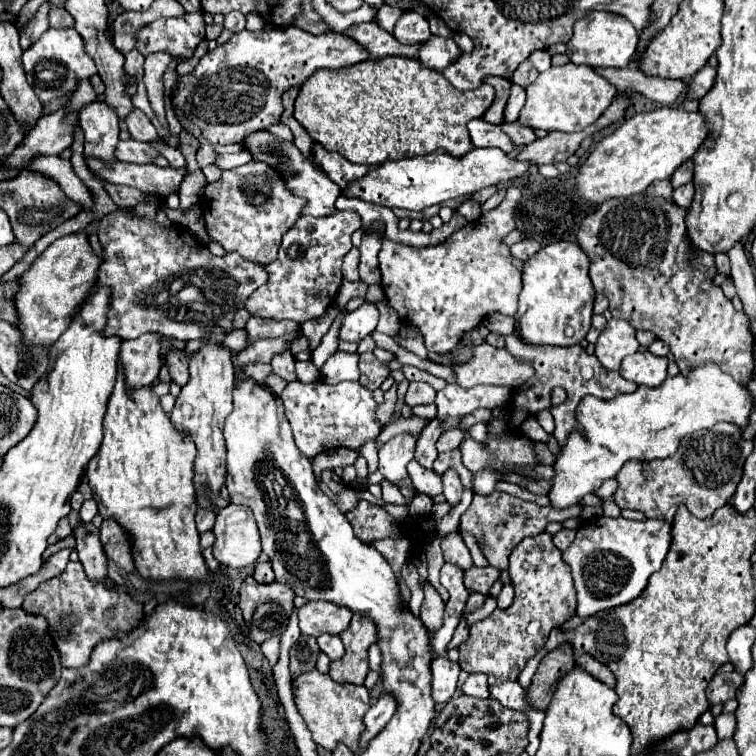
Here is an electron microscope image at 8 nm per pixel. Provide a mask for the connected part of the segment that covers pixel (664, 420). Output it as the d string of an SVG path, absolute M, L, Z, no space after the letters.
M715 364L695 368L691 382L683 374L677 374L657 388L637 388L633 394L621 394L613 400L585 396L577 406L577 424L583 432L573 430L559 448L559 454L555 454L555 476L551 478L547 498L557 510L575 506L587 494L597 492L605 480L615 478L629 460L651 462L673 456L683 436L711 428L717 422L731 422L745 428L753 406L755 402L747 388Z

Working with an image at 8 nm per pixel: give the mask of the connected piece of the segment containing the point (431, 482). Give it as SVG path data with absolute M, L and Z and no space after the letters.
M415 460L407 466L407 470L409 470L409 476L411 476L413 486L417 490L421 490L421 492L425 492L429 496L437 496L437 494L443 492L441 476L435 474L433 470L427 470L427 468L419 466L419 462L415 462Z

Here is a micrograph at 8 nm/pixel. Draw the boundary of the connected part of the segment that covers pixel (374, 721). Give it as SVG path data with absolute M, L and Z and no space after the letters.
M391 694L381 696L381 698L377 700L377 704L373 704L373 706L367 710L367 714L365 714L365 718L363 718L365 730L363 730L361 740L359 740L359 754L361 754L361 752L367 748L367 744L385 728L385 724L391 720L393 712L395 712L395 698L393 698Z

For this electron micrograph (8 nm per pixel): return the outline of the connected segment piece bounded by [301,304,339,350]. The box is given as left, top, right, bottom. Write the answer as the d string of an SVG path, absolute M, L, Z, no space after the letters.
M333 304L333 306L331 306L323 316L319 316L317 320L309 320L301 324L301 333L309 338L309 342L311 342L309 348L311 348L311 350L319 346L321 338L323 338L325 332L331 328L333 318L335 318L337 314L339 314L339 308Z

